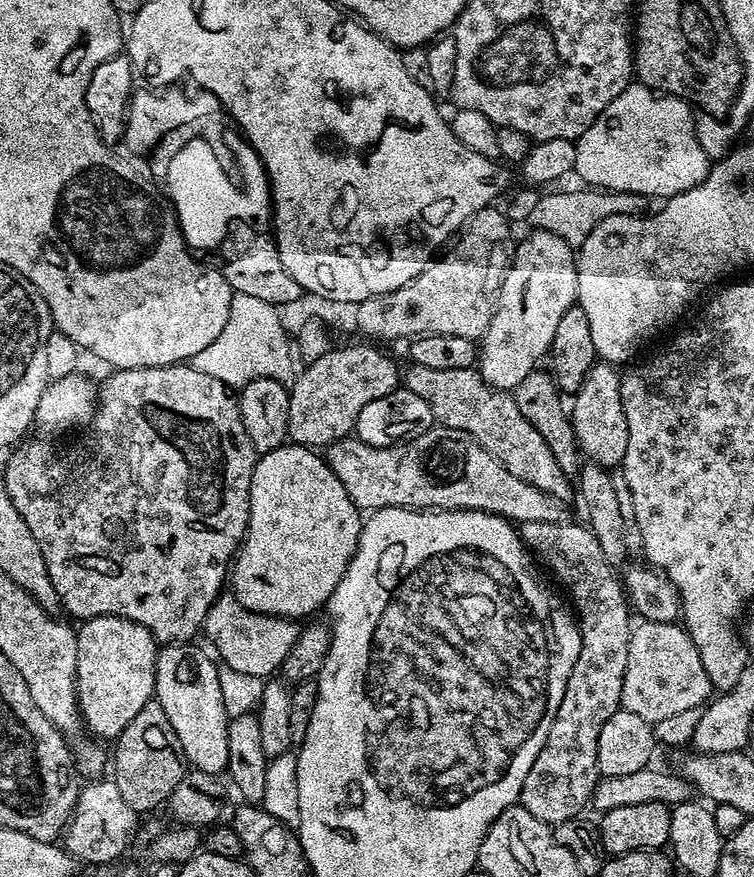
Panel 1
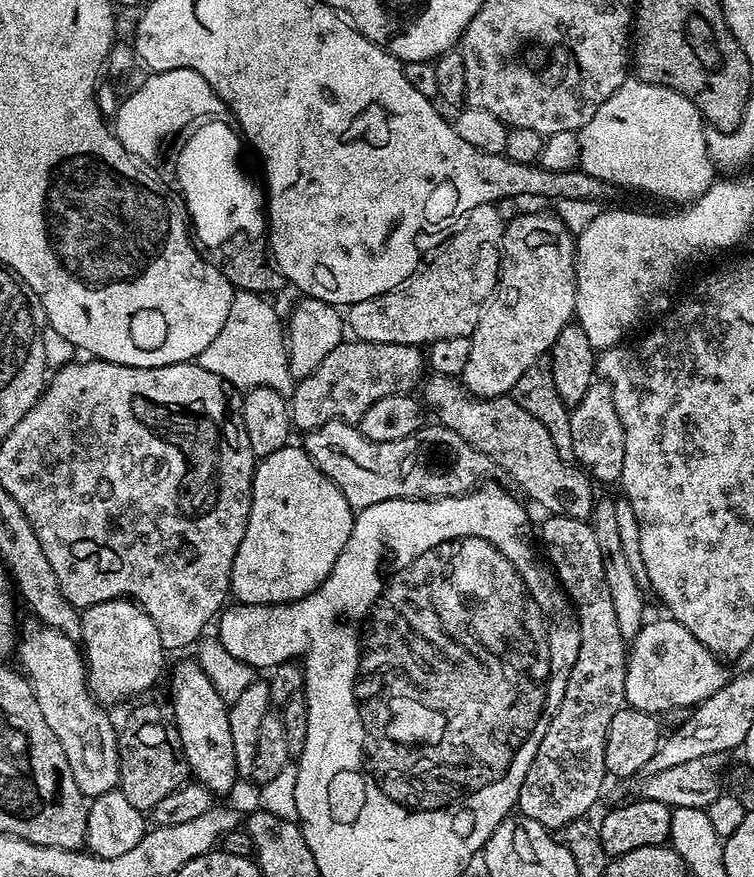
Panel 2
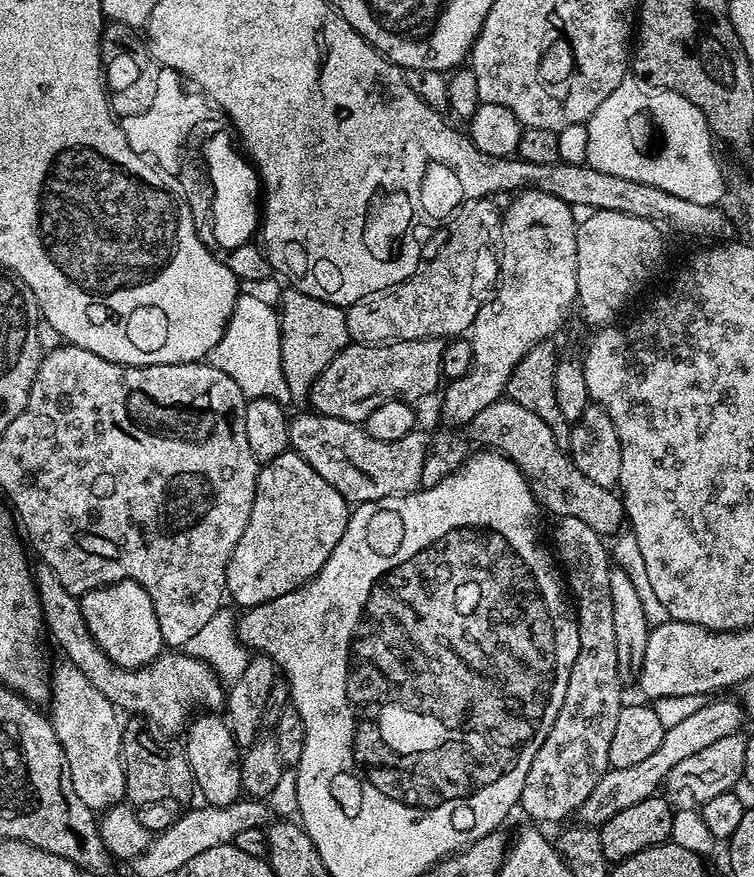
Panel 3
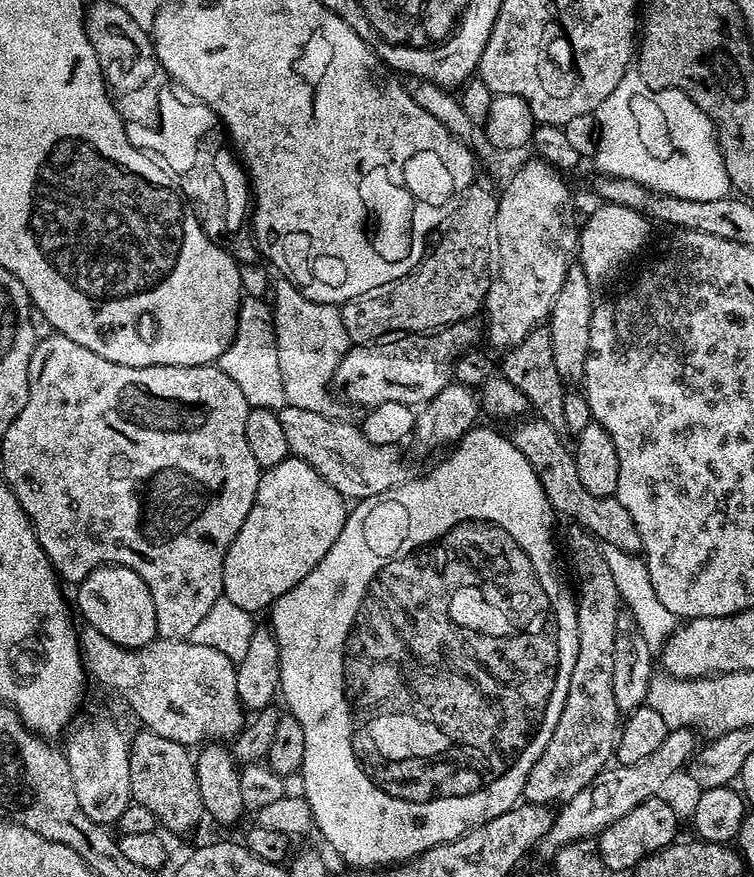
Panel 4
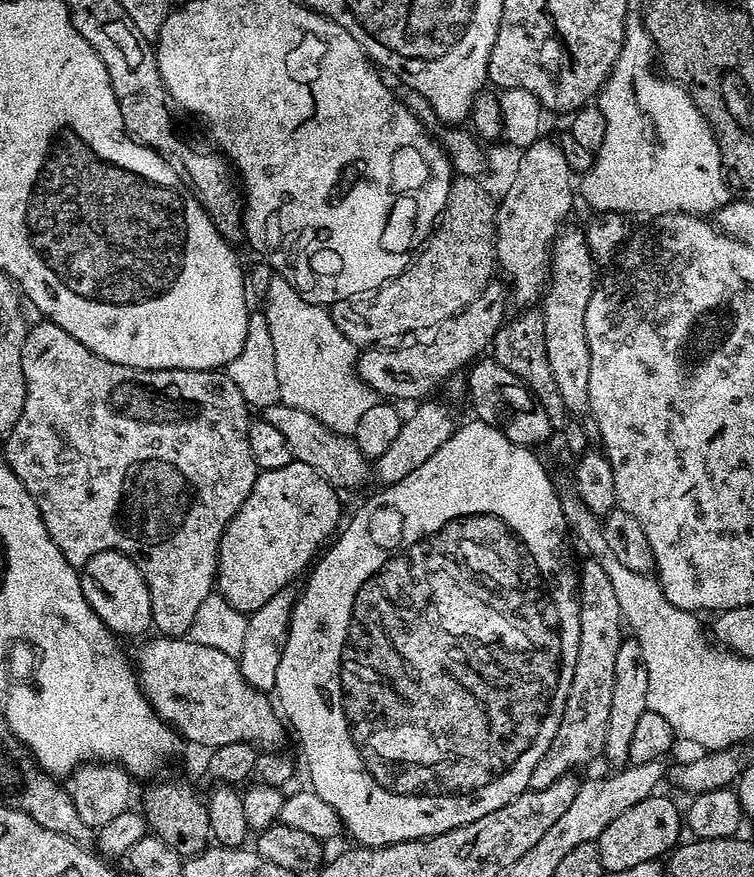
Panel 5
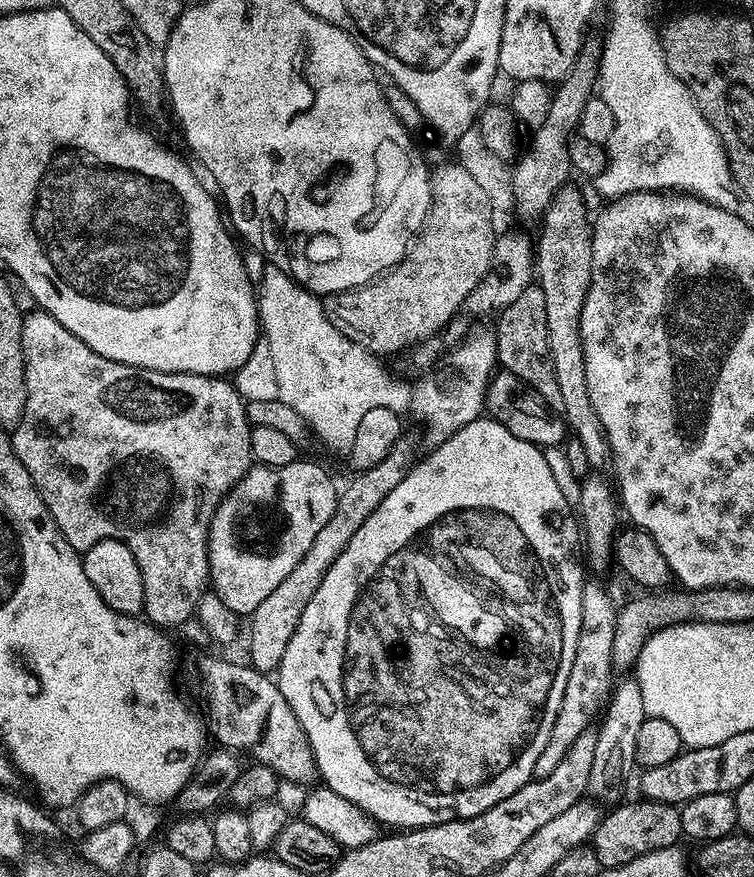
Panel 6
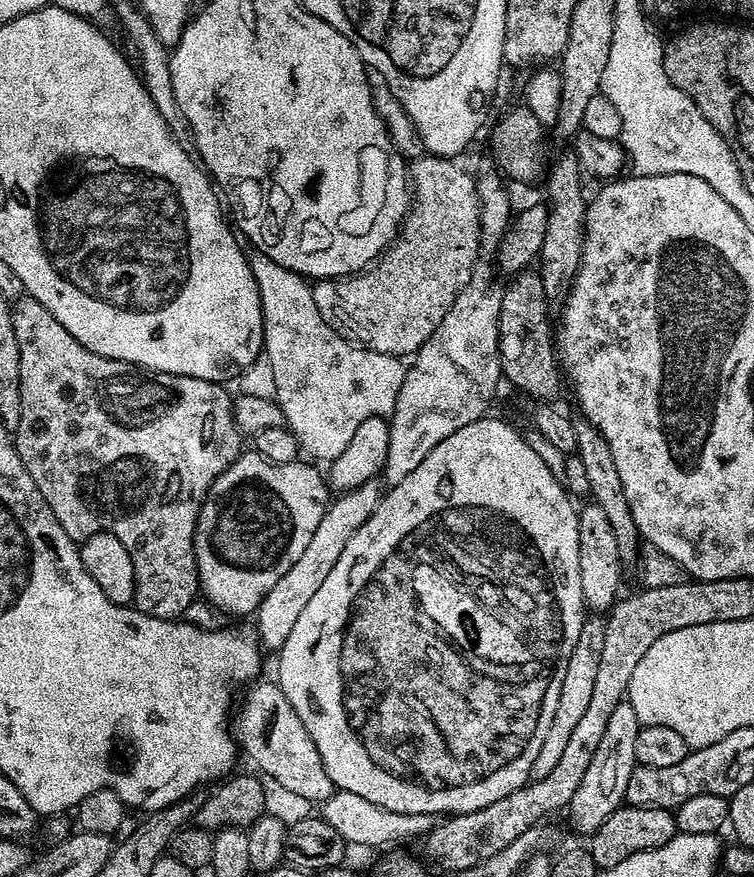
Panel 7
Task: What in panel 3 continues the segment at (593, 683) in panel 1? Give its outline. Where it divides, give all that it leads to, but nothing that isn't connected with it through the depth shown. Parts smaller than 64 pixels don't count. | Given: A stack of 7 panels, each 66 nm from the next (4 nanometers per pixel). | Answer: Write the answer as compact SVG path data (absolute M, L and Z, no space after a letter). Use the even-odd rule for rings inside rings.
M562 516L555 523L556 529L552 532L552 540L556 543L554 552L559 567L566 573L566 584L574 597L580 645L558 718L554 718L554 726L550 726L550 734L542 746L538 746L538 754L534 754L534 762L530 762L530 770L522 786L519 807L536 820L564 820L579 813L582 802L590 798L590 792L594 786L598 786L610 767L610 742L613 741L622 707L622 685L618 678L618 650L614 643L614 613L610 597L612 568L609 549L602 537L578 518Z

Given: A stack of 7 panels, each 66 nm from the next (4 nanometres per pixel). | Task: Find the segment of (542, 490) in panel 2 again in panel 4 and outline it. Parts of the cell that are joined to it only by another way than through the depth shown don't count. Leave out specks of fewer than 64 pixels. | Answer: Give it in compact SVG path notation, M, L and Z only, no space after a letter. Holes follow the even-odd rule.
M524 418L515 425L516 428L510 432L510 439L518 450L522 450L522 454L534 466L534 474L538 474L538 482L542 482L542 488L546 490L546 496L550 502L553 513L569 516L572 522L579 527L589 531L601 544L609 544L610 546L618 546L618 550L626 550L627 552L639 553L642 549L642 538L638 534L638 526L634 526L634 518L630 518L630 514L626 514L626 510L622 506L622 502L618 502L615 496L595 496L590 494L590 490L586 490L586 486L582 486L582 482L578 479L578 470L576 469L576 457L573 449L563 444L561 433L556 432L545 420L539 418Z

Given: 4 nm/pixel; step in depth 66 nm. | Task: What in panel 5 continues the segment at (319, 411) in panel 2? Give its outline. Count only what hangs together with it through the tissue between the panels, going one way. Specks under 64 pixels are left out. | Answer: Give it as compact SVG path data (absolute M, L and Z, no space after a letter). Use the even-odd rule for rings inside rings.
M493 279L487 284L482 294L474 298L474 302L470 302L470 306L466 306L458 315L435 324L419 338L412 338L395 346L365 347L356 361L356 373L360 375L362 382L374 389L377 397L387 398L392 402L420 402L431 397L435 393L432 391L447 376L459 368L467 369L473 361L483 357L489 351L496 331L506 323L510 288L503 279L499 279ZM408 342L409 344L404 344ZM396 346L397 348L392 348Z

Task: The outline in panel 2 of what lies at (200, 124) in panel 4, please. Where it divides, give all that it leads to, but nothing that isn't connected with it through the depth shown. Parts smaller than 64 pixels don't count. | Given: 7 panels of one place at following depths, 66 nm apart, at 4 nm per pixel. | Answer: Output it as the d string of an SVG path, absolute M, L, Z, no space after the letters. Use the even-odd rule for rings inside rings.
M176 67L174 70L152 72L124 101L117 105L112 129L123 149L142 162L150 162L170 132L203 114L218 114L226 107L220 96L197 71Z

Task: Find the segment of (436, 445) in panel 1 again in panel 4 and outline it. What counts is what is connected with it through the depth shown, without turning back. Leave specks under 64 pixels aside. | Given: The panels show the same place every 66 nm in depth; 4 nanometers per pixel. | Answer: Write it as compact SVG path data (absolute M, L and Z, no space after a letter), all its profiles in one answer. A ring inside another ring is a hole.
M289 403L276 413L276 417L278 422L282 422L289 453L295 459L305 460L349 501L359 502L374 494L382 494L406 479L401 449L391 444L370 442L370 438L366 438L355 423L347 424L344 418L323 416L314 410L302 410Z

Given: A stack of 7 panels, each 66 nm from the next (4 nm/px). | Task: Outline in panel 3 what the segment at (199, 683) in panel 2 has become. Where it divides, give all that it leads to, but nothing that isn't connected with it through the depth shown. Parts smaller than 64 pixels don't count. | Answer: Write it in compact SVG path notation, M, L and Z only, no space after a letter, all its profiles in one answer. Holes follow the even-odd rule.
M200 714L187 725L187 732L188 740L183 741L184 752L188 755L190 762L195 791L204 795L203 803L226 807L241 799L240 757L242 748L232 737L232 730L228 727L227 719L220 714Z

